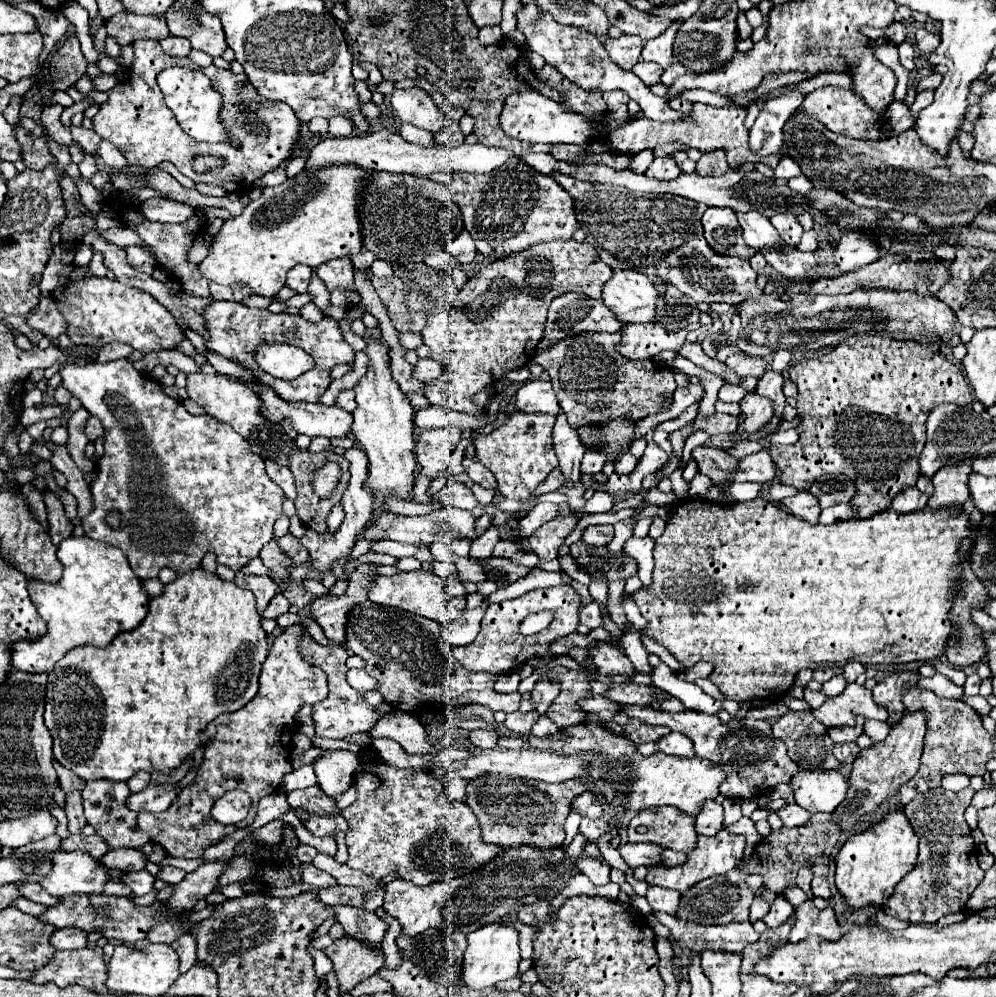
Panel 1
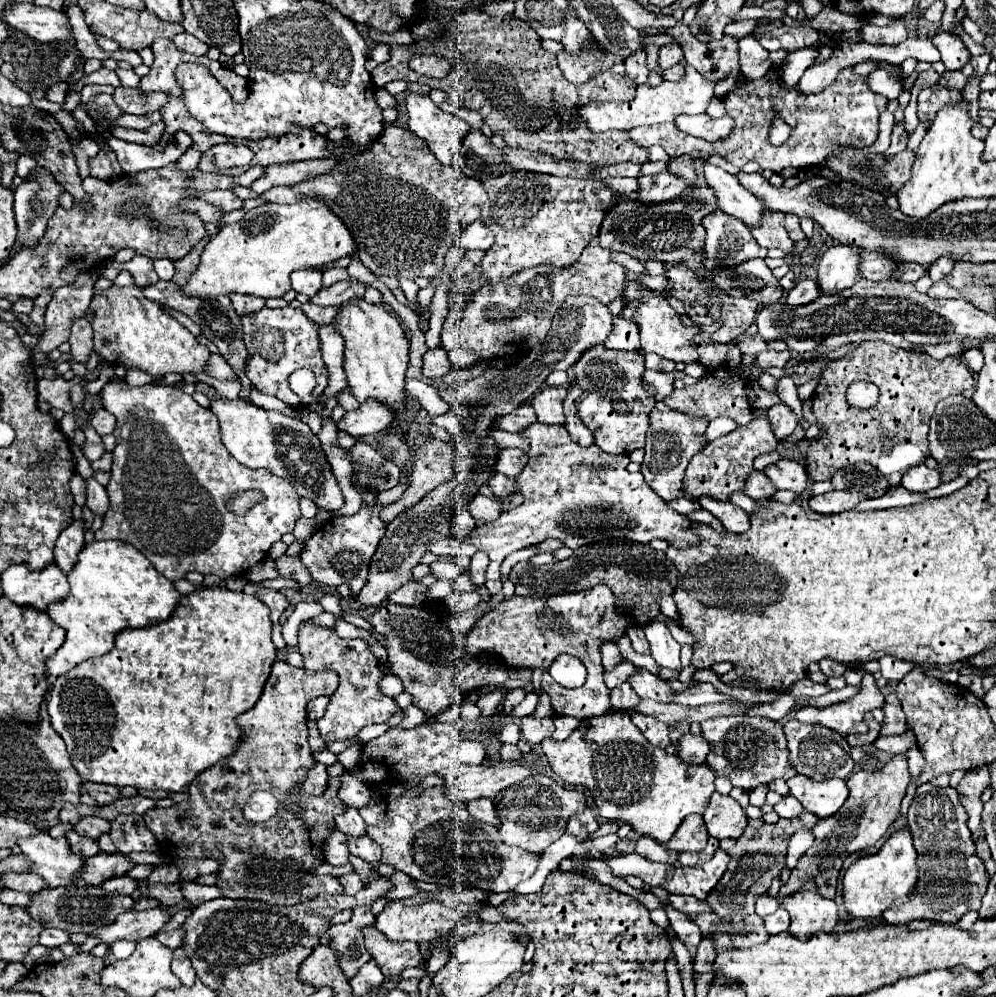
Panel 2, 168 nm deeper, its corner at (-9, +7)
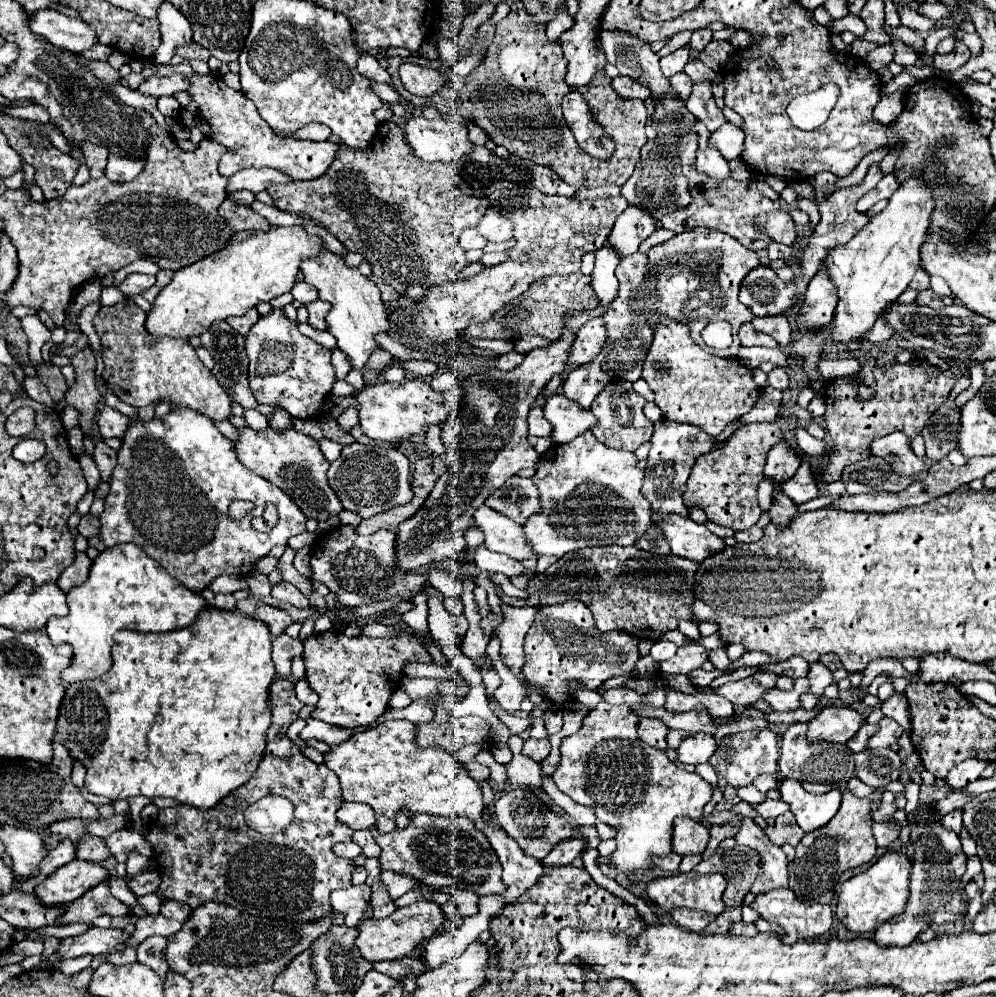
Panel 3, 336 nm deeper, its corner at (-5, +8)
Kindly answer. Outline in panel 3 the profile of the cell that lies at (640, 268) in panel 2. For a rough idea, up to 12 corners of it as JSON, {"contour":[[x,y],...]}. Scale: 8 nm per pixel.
{"contour":[[611,246],[595,254],[591,286],[599,306],[617,296],[619,256]]}

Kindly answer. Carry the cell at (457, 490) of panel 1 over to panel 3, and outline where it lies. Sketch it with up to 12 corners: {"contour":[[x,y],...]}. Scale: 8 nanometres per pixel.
{"contour":[[485,508],[475,524],[485,548],[513,560],[537,558],[523,528]]}

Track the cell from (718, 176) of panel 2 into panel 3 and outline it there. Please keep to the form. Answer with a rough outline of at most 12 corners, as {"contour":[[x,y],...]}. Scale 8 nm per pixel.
{"contour":[[717,148],[697,152],[697,170],[719,180],[729,178],[727,160]]}

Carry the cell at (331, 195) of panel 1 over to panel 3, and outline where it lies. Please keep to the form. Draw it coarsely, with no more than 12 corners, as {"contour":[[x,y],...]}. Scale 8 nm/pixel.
{"contour":[[299,226],[237,232],[173,274],[155,340],[201,336],[291,292],[323,242]]}

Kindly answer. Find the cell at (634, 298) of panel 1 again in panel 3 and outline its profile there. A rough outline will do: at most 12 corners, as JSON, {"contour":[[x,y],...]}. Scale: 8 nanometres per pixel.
{"contour":[[657,324],[641,378],[663,418],[719,436],[761,394],[749,368]]}

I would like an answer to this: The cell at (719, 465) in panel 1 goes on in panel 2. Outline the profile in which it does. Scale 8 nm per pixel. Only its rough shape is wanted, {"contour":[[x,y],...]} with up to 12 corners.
{"contour":[[763,471],[747,475],[743,493],[755,501],[773,497],[775,487]]}

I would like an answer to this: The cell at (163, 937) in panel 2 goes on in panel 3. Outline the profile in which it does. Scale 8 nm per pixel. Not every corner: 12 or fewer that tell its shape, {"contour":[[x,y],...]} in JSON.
{"contour":[[151,936],[137,948],[137,960],[167,974],[167,938]]}

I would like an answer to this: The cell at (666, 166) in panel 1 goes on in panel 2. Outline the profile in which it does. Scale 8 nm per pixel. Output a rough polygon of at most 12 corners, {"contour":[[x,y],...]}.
{"contour":[[663,169],[639,177],[639,201],[661,203],[681,195],[683,177]]}

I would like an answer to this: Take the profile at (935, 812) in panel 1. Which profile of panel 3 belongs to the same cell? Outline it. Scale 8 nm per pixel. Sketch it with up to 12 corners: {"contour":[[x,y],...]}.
{"contour":[[929,804],[907,816],[911,898],[875,932],[907,946],[925,926],[965,916],[965,854]]}

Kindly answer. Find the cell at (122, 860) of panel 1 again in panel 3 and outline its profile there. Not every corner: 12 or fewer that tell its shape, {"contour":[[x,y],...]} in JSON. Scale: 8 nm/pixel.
{"contour":[[73,860],[39,882],[43,906],[67,906],[101,880],[101,864]]}

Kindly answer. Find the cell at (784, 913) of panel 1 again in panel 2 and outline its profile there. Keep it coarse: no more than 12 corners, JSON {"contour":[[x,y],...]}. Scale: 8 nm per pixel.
{"contour":[[777,909],[765,917],[765,929],[771,935],[789,929],[789,913]]}

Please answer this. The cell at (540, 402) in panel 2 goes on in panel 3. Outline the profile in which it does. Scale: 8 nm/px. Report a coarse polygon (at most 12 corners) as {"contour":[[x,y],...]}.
{"contour":[[563,394],[551,396],[545,418],[553,442],[569,444],[597,424],[591,410]]}

